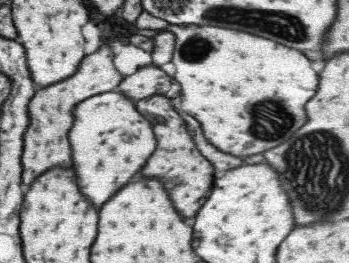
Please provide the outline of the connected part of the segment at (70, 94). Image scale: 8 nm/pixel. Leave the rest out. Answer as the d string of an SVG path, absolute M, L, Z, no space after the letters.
M101 42L95 53L84 55L72 76L34 91L26 105L29 123L22 137L20 180L24 188L49 168L71 165L68 132L73 121L73 106L88 97L115 89L122 75L112 65L113 55L109 45Z

